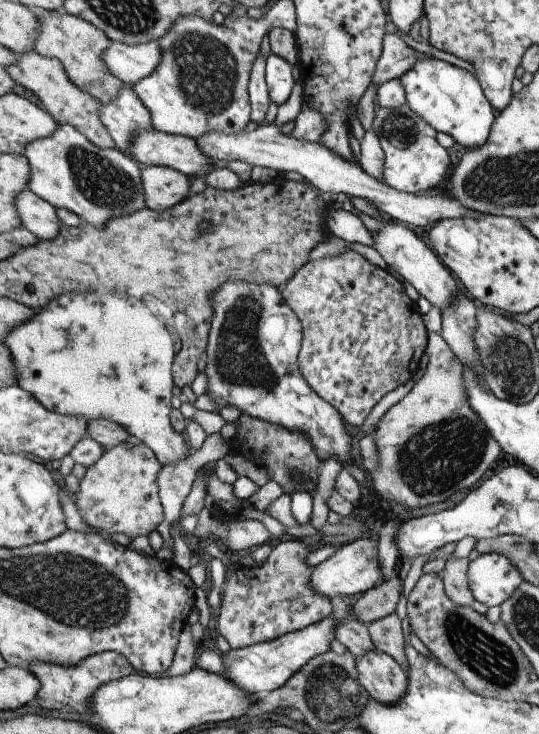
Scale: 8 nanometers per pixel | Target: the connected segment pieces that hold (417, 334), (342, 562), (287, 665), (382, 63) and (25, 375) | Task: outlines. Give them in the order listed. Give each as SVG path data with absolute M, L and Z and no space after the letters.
M348 250L334 258L326 256L308 261L282 286L280 294L302 324L303 339L297 362L302 376L346 422L360 428L386 394L409 386L421 366L429 330L425 328L418 304L406 294L403 282L388 271L370 264L360 253Z
M360 538L346 543L334 556L317 564L310 575L310 588L316 594L330 598L331 601L334 596L346 598L348 594L350 596L364 594L382 580L382 566L378 560L378 541L374 538Z
M328 616L316 624L310 624L302 630L282 635L274 640L248 646L248 648L231 649L228 654L221 655L222 664L224 664L222 674L230 682L246 690L250 696L262 697L284 686L312 658L328 652L331 642L336 639L334 630L336 630L334 620L332 616Z
M393 32L383 38L382 56L376 62L376 72L372 84L384 84L389 80L404 76L418 58L434 58L408 46L403 39Z
M94 291L68 292L35 311L26 324L12 328L3 342L14 358L19 388L30 392L46 410L56 414L83 417L87 421L108 419L116 422L134 438L142 440L162 464L182 462L190 456L184 434L172 428L169 418L178 339L141 300L118 291L102 296Z

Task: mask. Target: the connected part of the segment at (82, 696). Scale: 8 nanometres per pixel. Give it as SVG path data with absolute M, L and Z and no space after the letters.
M102 652L102 654L91 654L88 658L84 658L82 662L78 662L78 666L58 666L45 662L32 662L27 668L38 678L40 682L40 690L38 690L38 703L41 708L46 710L60 710L64 706L68 706L76 713L88 716L90 710L90 698L92 694L113 680L120 680L125 676L130 676L137 671L117 652Z

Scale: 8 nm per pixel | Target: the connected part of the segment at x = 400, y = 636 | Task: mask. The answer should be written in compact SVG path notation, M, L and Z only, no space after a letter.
M395 612L369 623L368 632L376 649L394 658L405 671L408 670L402 622Z

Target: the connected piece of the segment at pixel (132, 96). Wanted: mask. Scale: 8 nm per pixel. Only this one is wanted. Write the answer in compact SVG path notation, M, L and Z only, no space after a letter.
M120 88L114 100L108 104L101 103L98 116L109 130L116 147L123 153L128 150L134 134L150 128L154 130L148 108L131 88Z

